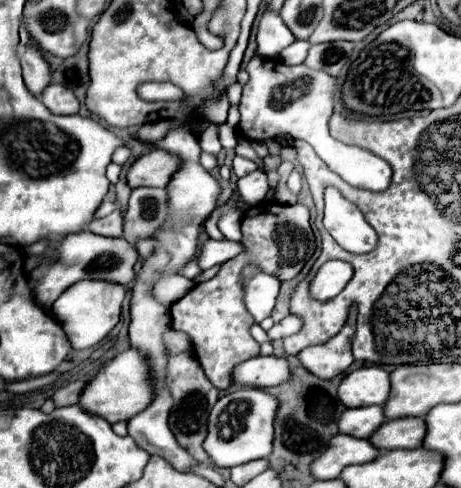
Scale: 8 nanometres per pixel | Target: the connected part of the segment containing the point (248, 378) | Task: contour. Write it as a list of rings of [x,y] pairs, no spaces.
[[[257,356],[239,364],[233,372],[235,384],[241,386],[257,386],[257,388],[271,388],[291,380],[293,372],[289,368],[287,358],[277,356]]]

